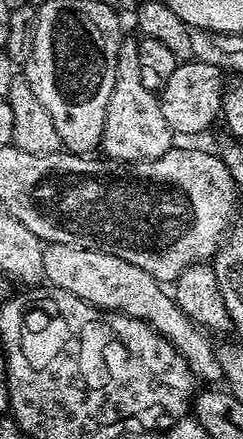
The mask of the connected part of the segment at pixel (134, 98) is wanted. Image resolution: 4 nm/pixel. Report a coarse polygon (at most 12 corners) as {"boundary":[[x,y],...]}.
{"boundary":[[120,42],[101,149],[139,162],[173,134],[141,83],[138,42]]}

